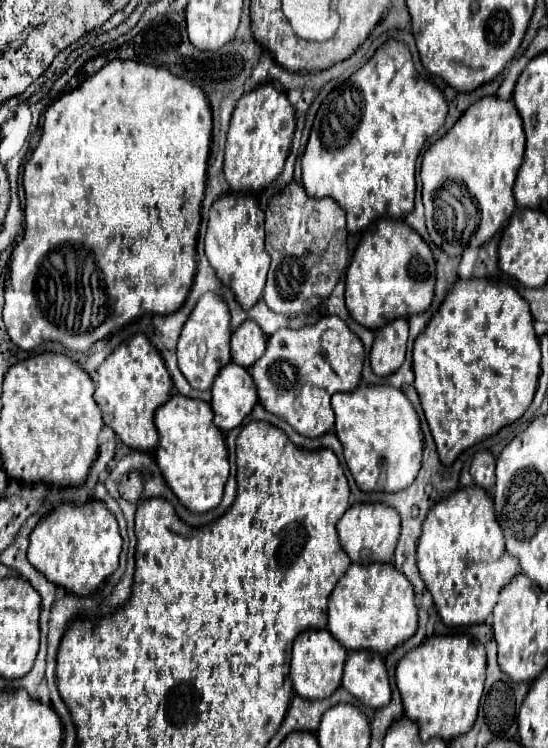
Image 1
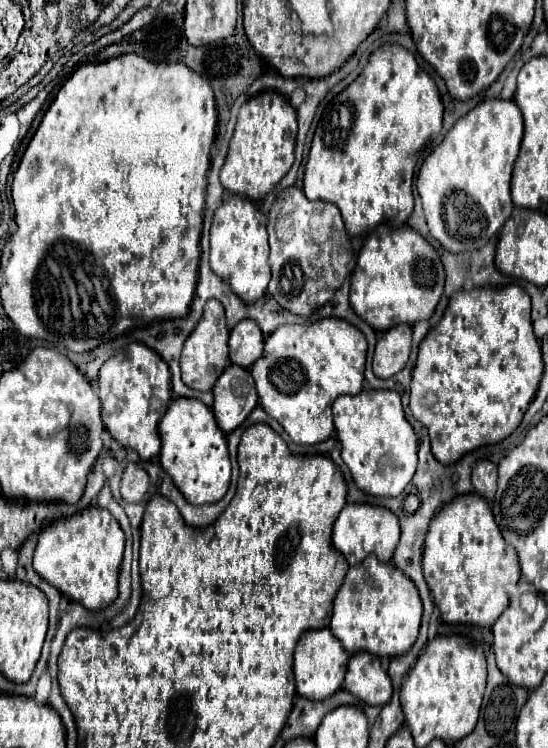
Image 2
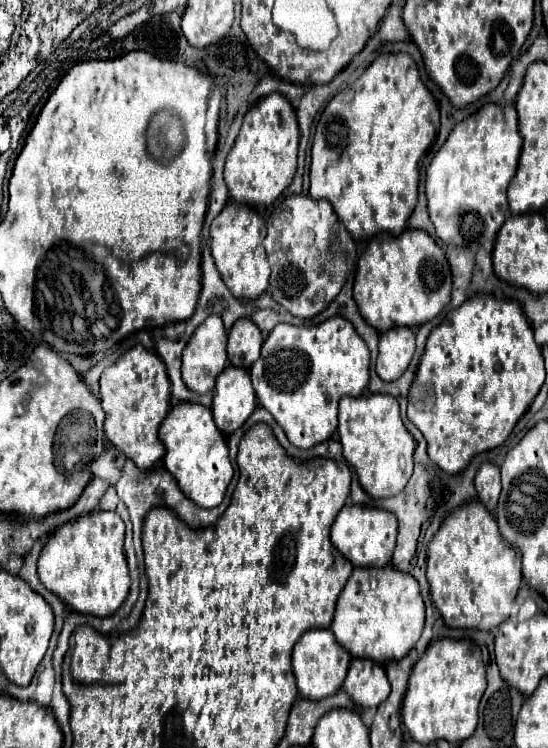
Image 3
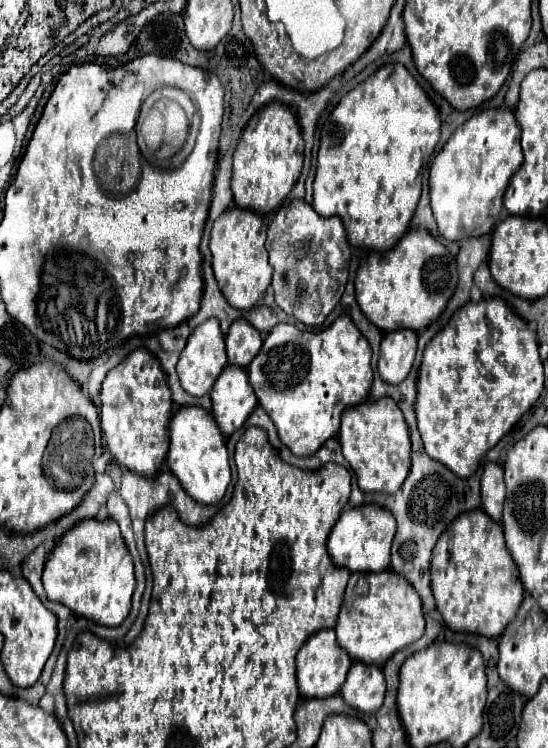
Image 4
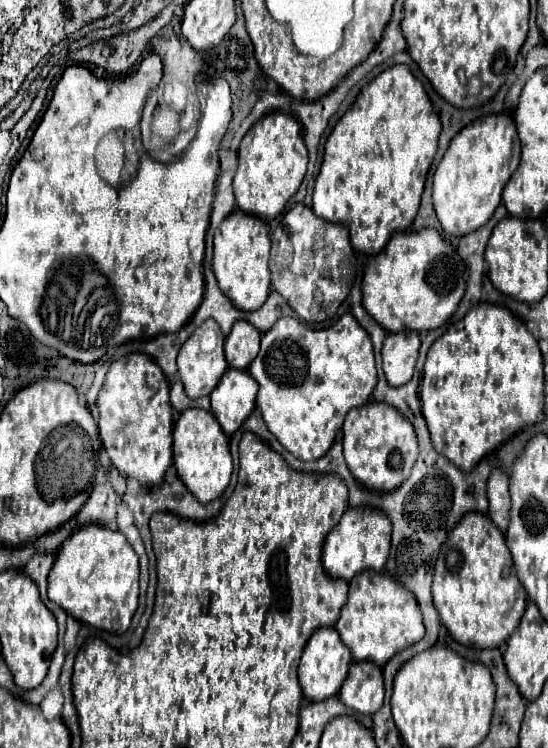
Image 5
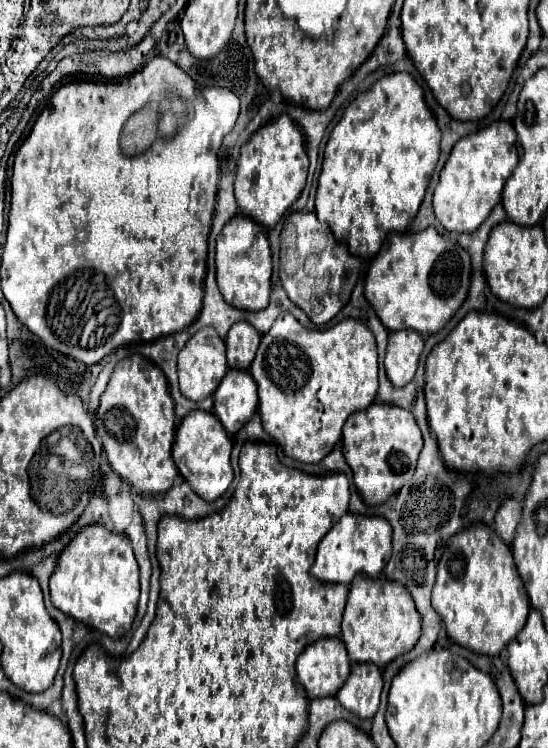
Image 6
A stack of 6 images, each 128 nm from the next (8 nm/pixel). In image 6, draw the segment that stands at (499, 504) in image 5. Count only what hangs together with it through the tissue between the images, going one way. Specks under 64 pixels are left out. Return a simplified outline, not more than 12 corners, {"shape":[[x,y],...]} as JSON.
{"shape":[[504,500],[494,516],[496,534],[510,544],[522,506]]}

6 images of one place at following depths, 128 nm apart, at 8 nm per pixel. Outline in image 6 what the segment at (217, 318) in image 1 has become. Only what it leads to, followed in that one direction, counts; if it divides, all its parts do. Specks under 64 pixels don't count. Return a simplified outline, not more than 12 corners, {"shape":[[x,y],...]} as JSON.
{"shape":[[198,330],[178,356],[180,392],[200,402],[226,374],[226,346]]}

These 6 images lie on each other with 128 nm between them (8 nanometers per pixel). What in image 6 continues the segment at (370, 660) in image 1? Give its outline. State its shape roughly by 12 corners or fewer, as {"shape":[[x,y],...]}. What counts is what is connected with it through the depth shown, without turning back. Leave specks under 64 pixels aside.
{"shape":[[352,664],[340,704],[360,718],[378,712],[382,672]]}

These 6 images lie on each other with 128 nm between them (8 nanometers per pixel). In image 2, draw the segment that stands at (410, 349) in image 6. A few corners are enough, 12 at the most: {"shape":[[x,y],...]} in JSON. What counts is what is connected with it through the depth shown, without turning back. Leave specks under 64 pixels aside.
{"shape":[[398,324],[380,334],[374,374],[392,378],[410,356],[412,328]]}

